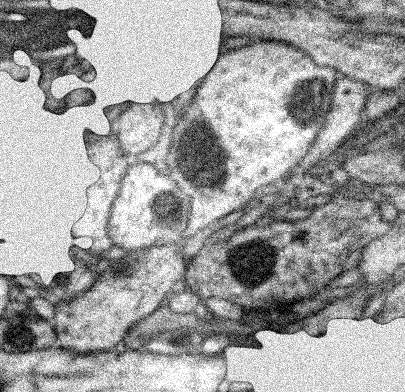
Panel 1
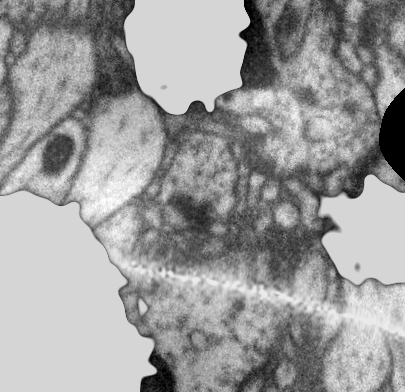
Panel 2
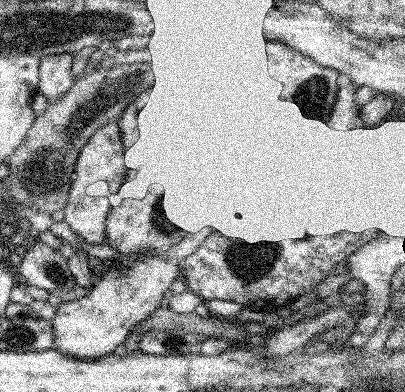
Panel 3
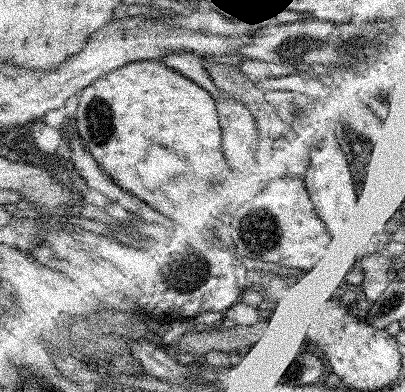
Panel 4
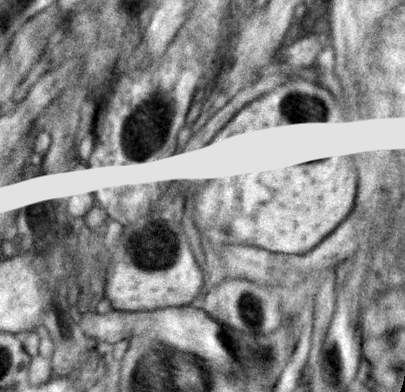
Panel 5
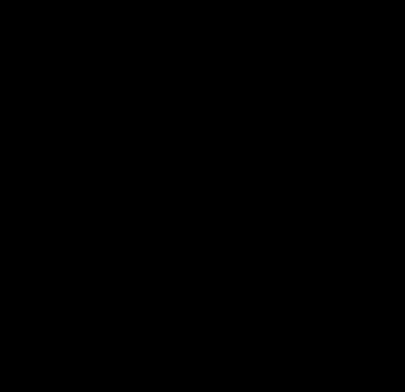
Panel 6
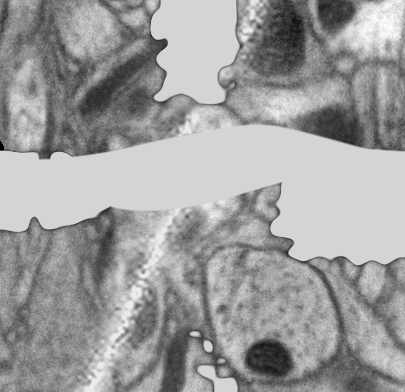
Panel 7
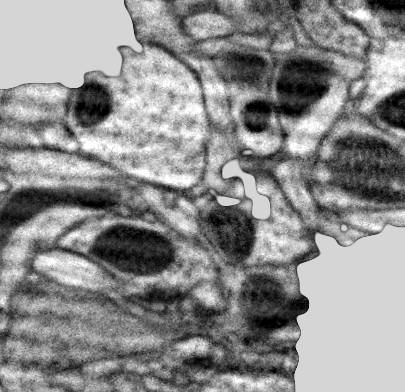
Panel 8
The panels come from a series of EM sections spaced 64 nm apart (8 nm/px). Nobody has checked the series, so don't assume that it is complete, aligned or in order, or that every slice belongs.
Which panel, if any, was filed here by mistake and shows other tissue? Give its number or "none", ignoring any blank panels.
2

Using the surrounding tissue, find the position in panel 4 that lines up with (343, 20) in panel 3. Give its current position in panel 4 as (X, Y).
(74, 42)

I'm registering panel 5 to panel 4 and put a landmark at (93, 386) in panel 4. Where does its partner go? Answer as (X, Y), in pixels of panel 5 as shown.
(53, 11)

